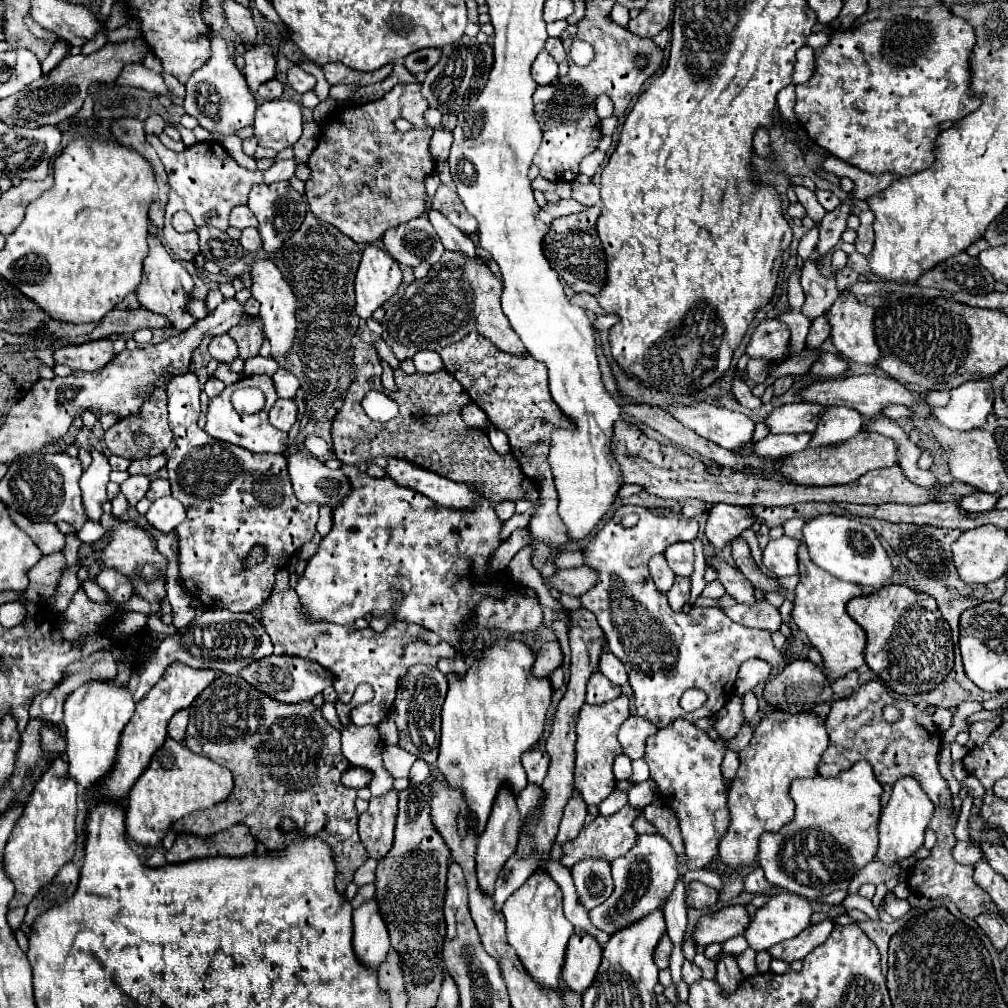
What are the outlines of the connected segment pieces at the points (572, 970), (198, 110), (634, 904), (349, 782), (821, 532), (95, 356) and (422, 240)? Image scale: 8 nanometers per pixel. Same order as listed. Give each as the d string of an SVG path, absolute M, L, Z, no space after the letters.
M575 932L569 938L565 968L563 968L563 984L573 988L575 992L585 992L593 982L599 962L601 962L603 946L585 932Z
M211 34L211 60L205 64L205 68L197 70L195 76L185 84L187 96L185 96L185 112L199 120L199 126L203 126L211 134L211 142L223 144L227 136L237 134L237 130L243 130L253 124L255 116L255 96L249 92L249 86L245 82L243 72L235 66L233 58L229 56L227 42L221 38L221 34Z
M659 832L639 834L633 848L627 854L615 858L611 864L613 864L615 890L609 896L609 900L589 910L591 922L607 934L613 934L653 912L653 908L657 908L661 900L673 892L677 880L677 854L673 846Z
M349 768L343 776L341 776L341 782L347 786L347 788L365 788L371 780L371 772L369 770L363 770L363 768Z
M837 514L815 516L803 526L803 540L809 548L813 564L837 576L839 580L881 588L885 580L895 572L889 554L877 540L877 534L867 524L861 524L851 516L837 516Z
M109 338L85 342L79 346L63 346L53 352L57 364L65 364L71 370L83 370L83 372L93 372L103 368L113 356L115 356L113 342Z
M425 216L385 232L383 248L401 266L417 266L421 262L433 266L445 252L441 238Z

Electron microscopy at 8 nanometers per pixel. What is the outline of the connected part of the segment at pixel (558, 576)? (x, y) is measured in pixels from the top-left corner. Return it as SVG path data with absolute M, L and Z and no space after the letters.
M569 568L569 570L557 570L553 576L545 578L547 588L557 588L561 594L569 596L581 596L593 584L597 582L597 574L593 574L591 568Z

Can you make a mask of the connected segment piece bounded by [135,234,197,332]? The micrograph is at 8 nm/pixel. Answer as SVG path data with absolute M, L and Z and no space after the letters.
M149 234L147 240L149 240L149 254L143 262L143 280L135 290L137 300L139 300L141 308L165 316L169 320L171 328L175 328L177 332L185 332L187 328L191 328L197 322L197 318L193 318L189 314L189 310L185 308L187 298L193 296L193 286L195 286L193 278L185 270L185 266L165 250L165 246L157 234Z

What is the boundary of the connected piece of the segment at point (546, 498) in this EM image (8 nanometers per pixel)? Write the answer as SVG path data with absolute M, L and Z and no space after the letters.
M477 332L437 352L445 364L445 370L457 376L465 392L487 414L491 424L507 434L515 460L519 462L525 476L539 488L541 510L533 516L529 524L531 534L545 542L551 542L553 548L557 550L569 538L567 538L567 526L559 520L559 514L555 512L557 490L547 456L551 444L551 432L563 428L567 424L567 418L561 412L561 408L555 404L555 400L549 396L545 364L533 360L531 356L509 356L497 350L493 342L485 340Z

